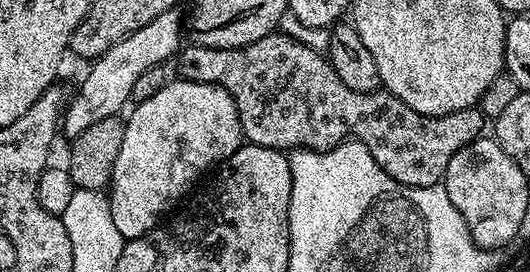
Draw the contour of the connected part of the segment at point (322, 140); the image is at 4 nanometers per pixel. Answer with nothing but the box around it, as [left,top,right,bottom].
[174,32,486,186]

